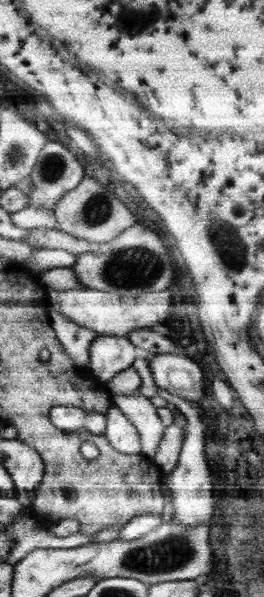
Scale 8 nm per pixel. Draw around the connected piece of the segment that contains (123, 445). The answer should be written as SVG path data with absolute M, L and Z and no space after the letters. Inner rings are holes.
M112 405L106 412L106 428L104 436L108 438L110 446L122 454L138 454L142 450L138 430L132 422Z

